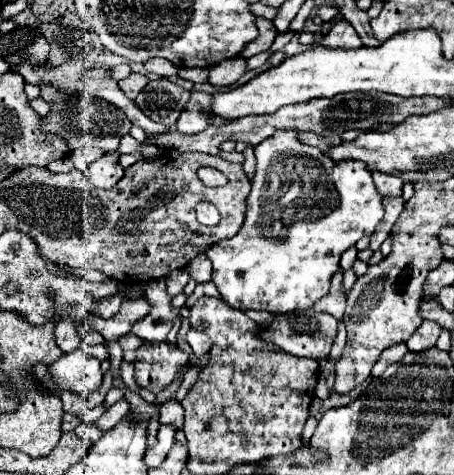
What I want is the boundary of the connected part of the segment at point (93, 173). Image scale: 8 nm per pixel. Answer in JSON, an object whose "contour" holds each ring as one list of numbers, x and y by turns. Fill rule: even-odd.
{"contour":[[106,152,102,158,90,164,86,172,90,182,98,188,112,188,124,176,124,168,120,166,118,158,120,158,118,152]]}

